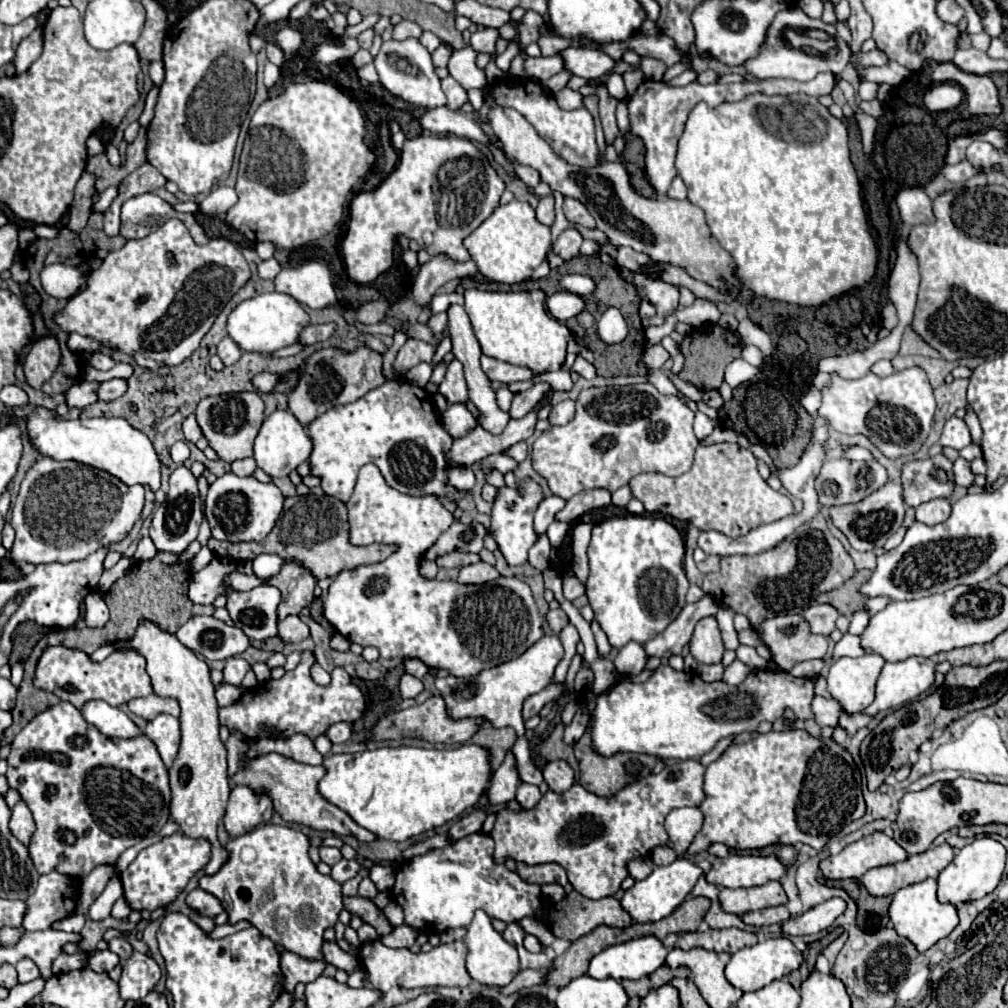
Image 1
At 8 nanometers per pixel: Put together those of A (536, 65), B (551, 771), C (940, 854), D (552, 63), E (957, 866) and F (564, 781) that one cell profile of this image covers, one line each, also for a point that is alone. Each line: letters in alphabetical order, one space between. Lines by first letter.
A D
B F
C
E

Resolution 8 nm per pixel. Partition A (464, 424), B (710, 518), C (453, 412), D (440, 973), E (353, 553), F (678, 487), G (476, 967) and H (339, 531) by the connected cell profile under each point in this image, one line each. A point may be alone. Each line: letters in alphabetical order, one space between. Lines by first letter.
A C
B F
D
E H
G

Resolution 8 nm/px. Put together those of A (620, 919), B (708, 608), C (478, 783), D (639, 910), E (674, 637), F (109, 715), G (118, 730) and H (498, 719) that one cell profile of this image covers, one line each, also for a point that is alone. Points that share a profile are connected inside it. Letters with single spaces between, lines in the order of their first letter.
A
B E
C
D
F G
H

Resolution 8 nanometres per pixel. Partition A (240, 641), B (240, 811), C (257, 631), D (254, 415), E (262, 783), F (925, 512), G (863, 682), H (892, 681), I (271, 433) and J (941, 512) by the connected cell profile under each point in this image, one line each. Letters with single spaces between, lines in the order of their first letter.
A
B
C
D
E
F J
G
H
I

